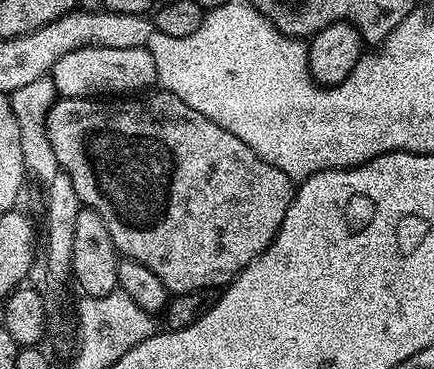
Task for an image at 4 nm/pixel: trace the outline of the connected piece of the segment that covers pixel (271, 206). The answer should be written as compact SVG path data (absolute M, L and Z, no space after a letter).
M154 93L134 96L129 100L59 97L46 117L46 135L52 144L52 152L56 152L61 173L72 180L72 185L76 187L76 196L80 196L83 207L96 211L100 220L104 220L104 225L108 227L108 236L112 236L112 244L122 258L131 258L136 260L136 264L144 264L144 268L148 268L152 276L159 278L160 284L164 284L164 288L171 295L187 294L193 290L217 291L229 286L230 281L245 266L252 264L252 260L256 260L256 256L260 256L268 248L268 244L272 244L282 227L290 201L294 199L296 186L287 174L280 172L280 168L268 164L260 155L252 152L252 148L248 148L248 144L244 144L240 136L232 136L232 132L220 128L220 124L212 124L208 116L200 116L196 108L188 108L188 104L184 104L184 100L180 100L175 94Z

